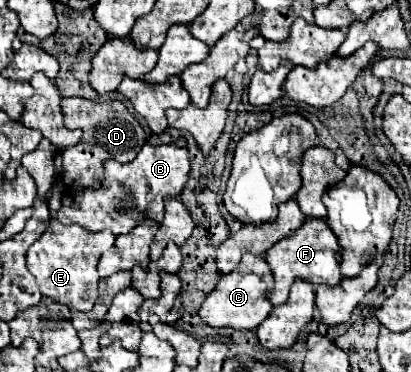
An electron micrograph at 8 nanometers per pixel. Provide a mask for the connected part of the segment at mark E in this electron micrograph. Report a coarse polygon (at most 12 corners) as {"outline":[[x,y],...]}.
{"outline":[[51,220],[29,248],[43,296],[79,312],[97,300],[97,262],[113,246]]}

